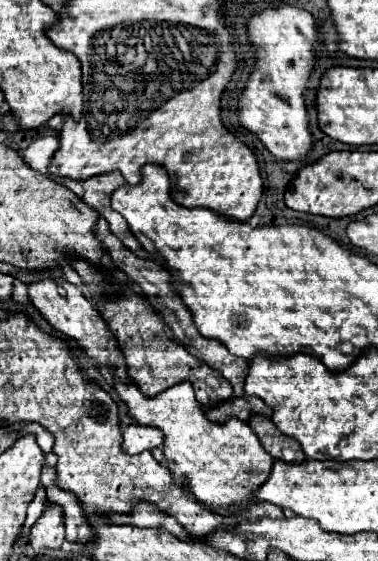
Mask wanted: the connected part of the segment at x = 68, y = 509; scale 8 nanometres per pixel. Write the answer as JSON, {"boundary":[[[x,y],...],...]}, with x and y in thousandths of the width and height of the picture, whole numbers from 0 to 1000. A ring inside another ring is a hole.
{"boundary":[[[116,832],[111,843],[111,865],[127,879],[132,897],[164,897],[169,900],[169,918],[175,918],[175,961],[201,971],[228,971],[238,968],[249,954],[249,939],[233,932],[222,922],[222,907],[212,889],[201,889],[201,879],[169,875],[164,868],[148,868],[148,840],[132,832]]]}

